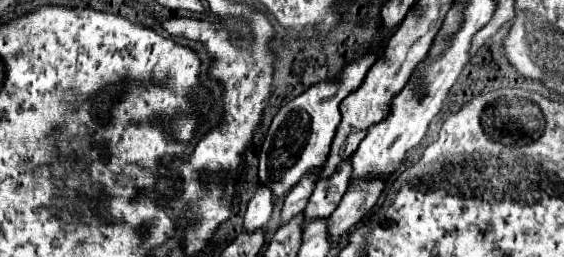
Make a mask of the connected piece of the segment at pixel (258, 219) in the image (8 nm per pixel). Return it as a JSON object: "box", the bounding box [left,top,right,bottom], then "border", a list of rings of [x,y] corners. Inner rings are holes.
{"box":[243,187,273,233],"border":[[[259,187],[255,197],[249,201],[245,217],[243,217],[243,231],[253,233],[267,225],[273,211],[273,195],[267,187]]]}

